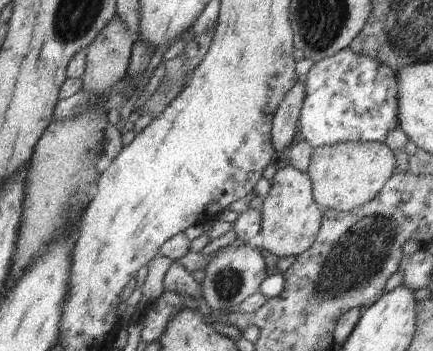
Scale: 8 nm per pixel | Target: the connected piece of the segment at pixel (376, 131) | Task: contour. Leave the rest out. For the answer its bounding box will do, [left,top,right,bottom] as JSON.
[299,48,398,147]

